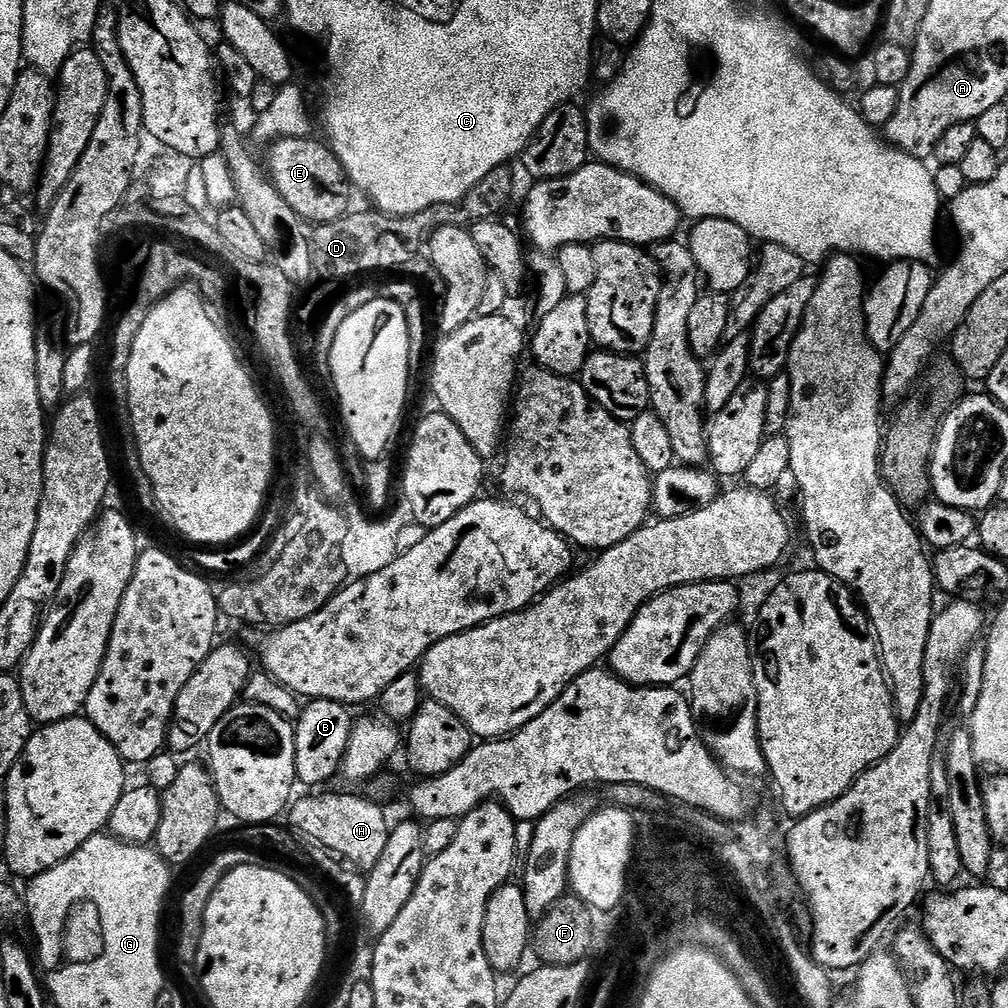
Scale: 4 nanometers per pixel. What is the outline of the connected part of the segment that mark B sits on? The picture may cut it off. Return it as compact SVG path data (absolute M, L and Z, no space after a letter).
M308 700L301 707L300 719L295 721L296 745L296 778L303 784L324 784L332 775L340 772L340 763L348 749L350 734L354 723L349 709L333 700Z

